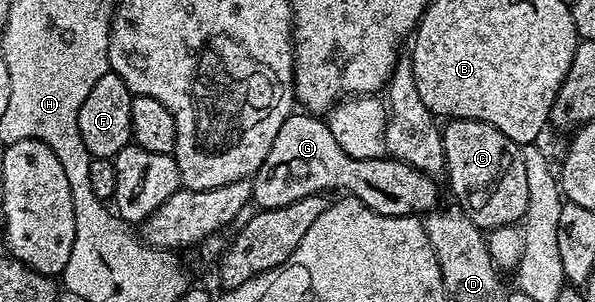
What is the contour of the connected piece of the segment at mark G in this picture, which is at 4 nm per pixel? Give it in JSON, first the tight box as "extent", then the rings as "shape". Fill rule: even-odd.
{"extent":[252,113,439,217],"shape":[[[291,113],[280,125],[280,133],[276,133],[276,141],[272,141],[272,149],[268,149],[268,157],[252,182],[253,202],[262,209],[292,205],[304,197],[326,195],[330,191],[345,193],[388,217],[422,217],[439,206],[438,187],[434,184],[437,182],[431,176],[399,159],[357,159],[344,153],[336,137],[332,137],[329,122],[309,113]]]}

